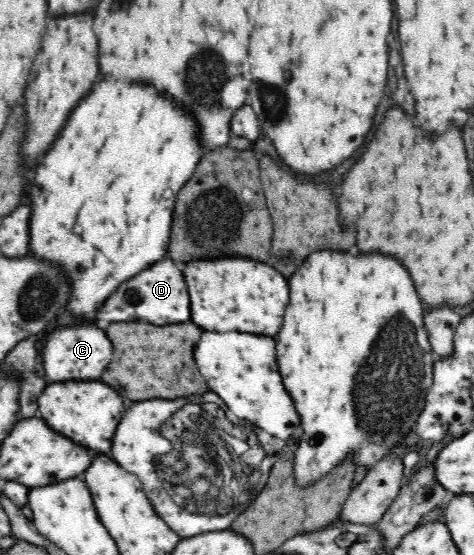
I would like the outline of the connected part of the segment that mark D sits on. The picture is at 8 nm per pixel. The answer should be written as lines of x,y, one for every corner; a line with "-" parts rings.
161,260
149,266
149,270
143,270
141,274
137,274
137,278
131,278
123,286
119,286
111,294
109,302
105,302
105,306
97,312
97,318
107,322
139,320
139,322
149,322
157,326
187,322
191,318
191,310
189,310
189,292
187,292
183,272
177,268
177,264
173,264
173,260

